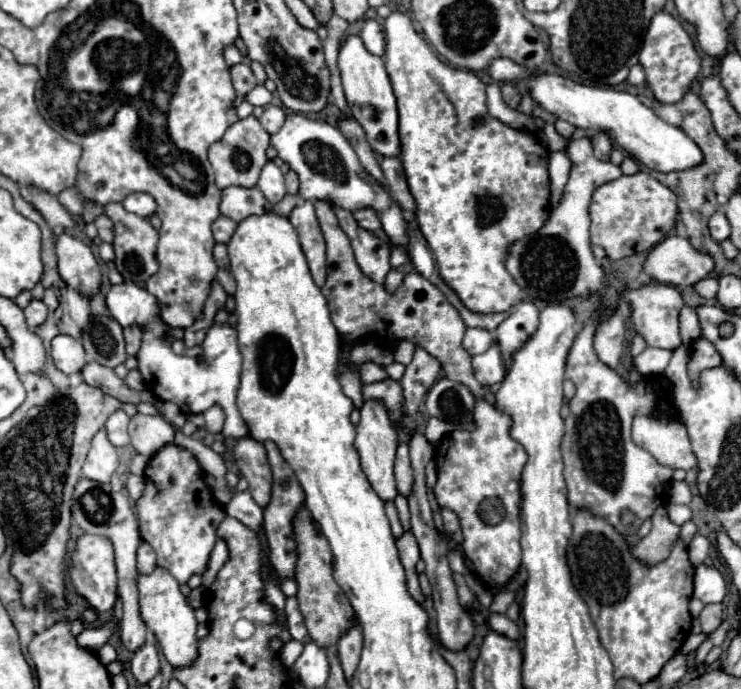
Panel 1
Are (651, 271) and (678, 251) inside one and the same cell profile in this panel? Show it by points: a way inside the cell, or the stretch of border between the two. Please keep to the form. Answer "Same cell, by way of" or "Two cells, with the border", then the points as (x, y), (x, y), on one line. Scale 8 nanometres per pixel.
Same cell, by way of (665, 263)

